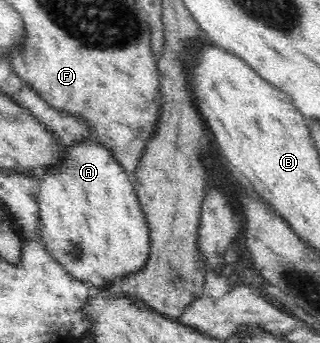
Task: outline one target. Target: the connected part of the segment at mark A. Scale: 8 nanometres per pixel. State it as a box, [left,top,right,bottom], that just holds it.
[37,139,150,289]

